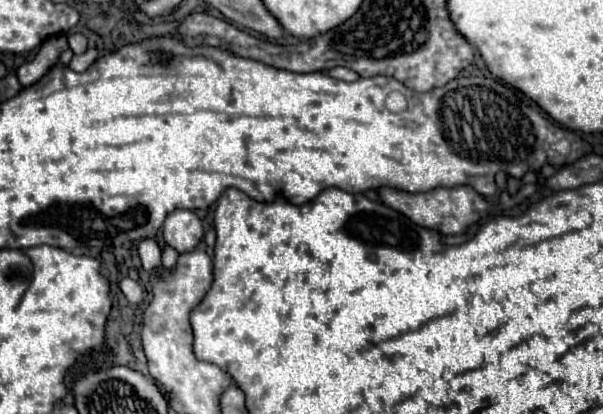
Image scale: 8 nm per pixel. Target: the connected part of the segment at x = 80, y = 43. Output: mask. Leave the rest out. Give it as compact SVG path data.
M82 34L68 36L68 44L70 44L70 48L72 48L74 54L82 54L88 48L88 42L86 42L86 38Z

